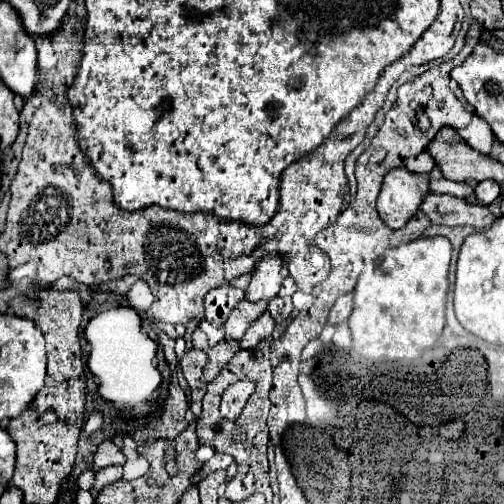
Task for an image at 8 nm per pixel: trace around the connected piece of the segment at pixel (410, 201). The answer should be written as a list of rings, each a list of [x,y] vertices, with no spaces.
[[[396,167],[386,173],[376,209],[380,219],[390,229],[400,229],[416,213],[428,193],[428,175],[410,173],[406,167]]]

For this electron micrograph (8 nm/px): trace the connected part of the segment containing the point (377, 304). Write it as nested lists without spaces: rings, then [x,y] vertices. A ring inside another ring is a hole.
[[[420,237],[396,249],[390,249],[384,259],[372,263],[362,271],[354,289],[354,311],[350,315],[352,345],[368,361],[412,361],[426,349],[434,347],[446,323],[446,295],[448,295],[448,267],[450,241],[446,237]]]

